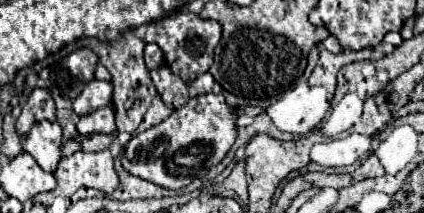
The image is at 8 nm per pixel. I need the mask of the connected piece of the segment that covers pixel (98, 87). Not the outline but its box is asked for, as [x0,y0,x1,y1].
[74,81,112,115]

